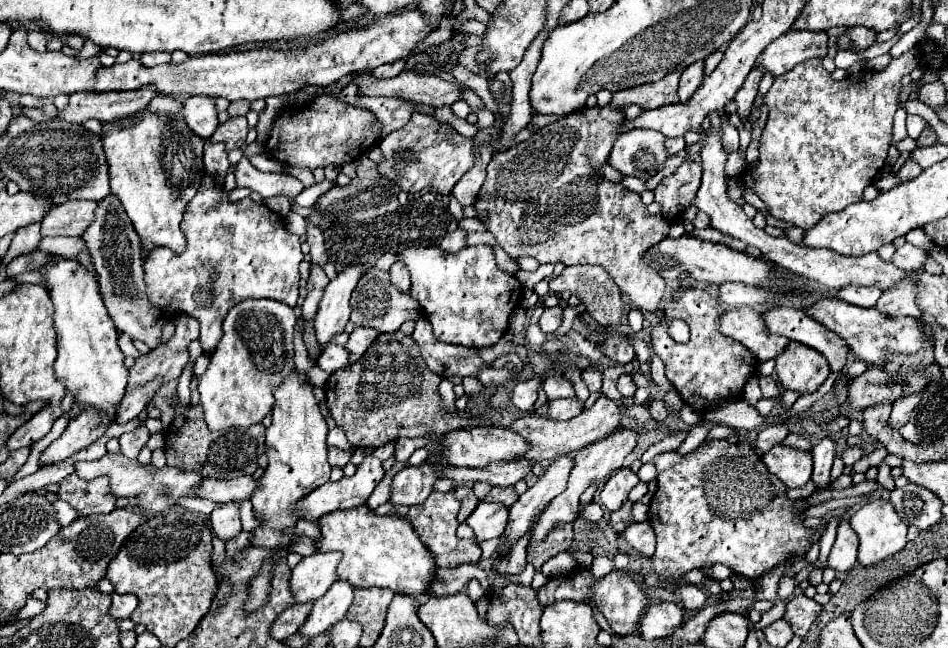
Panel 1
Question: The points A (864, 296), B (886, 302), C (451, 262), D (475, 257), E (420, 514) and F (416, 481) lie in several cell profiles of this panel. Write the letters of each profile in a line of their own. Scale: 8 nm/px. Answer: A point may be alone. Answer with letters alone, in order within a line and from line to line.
A
B
C D
E
F

